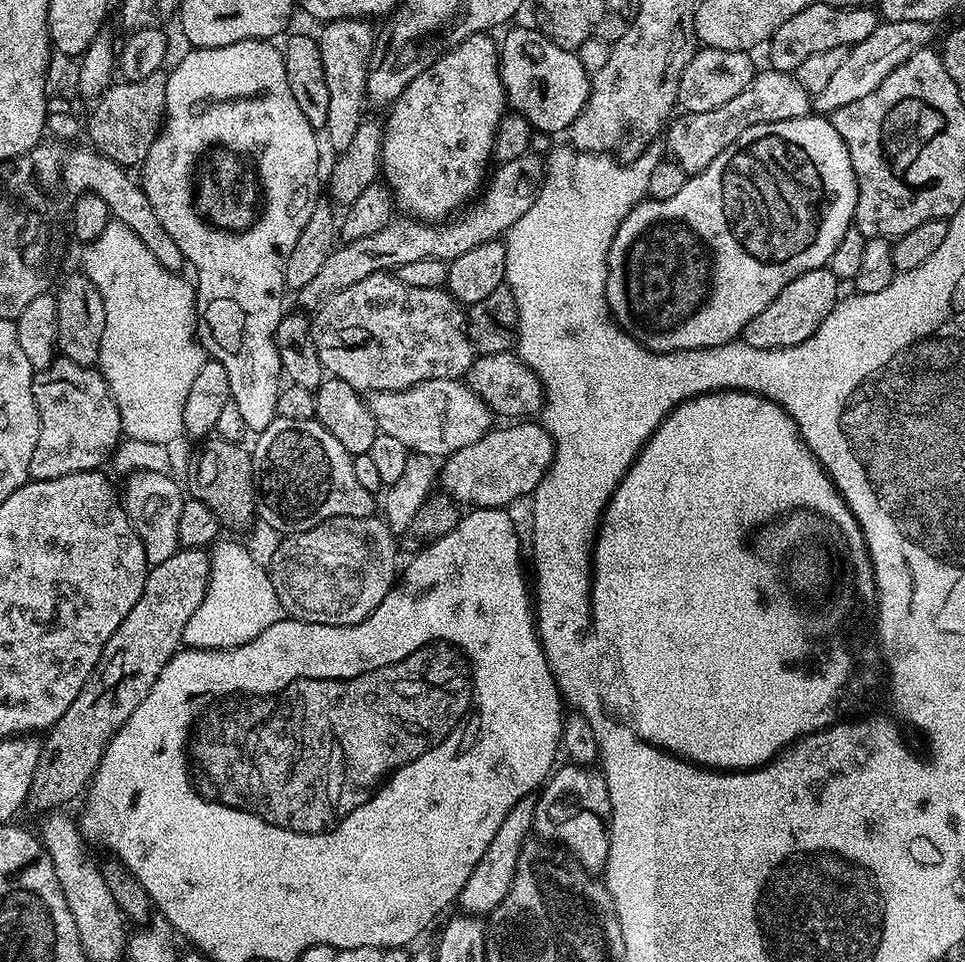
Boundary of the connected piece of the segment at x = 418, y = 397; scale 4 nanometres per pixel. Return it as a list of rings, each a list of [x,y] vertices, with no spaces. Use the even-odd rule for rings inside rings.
[[[423,380],[406,390],[374,392],[367,397],[380,432],[399,438],[409,453],[437,458],[452,456],[462,446],[478,442],[494,427],[494,413],[483,398],[460,380]]]

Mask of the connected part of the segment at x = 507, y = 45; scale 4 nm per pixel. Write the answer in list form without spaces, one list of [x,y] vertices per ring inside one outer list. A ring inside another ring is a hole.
[[[512,28],[498,44],[500,54],[500,77],[504,83],[504,95],[511,111],[531,122],[533,129],[540,132],[564,132],[571,129],[574,118],[582,114],[582,106],[586,106],[588,95],[592,89],[590,73],[579,61],[576,52],[566,50],[552,41],[551,35],[539,32],[536,28]]]

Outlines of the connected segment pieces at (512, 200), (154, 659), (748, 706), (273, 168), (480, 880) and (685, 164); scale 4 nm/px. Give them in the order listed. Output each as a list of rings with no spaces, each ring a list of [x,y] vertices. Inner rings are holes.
[[[529,150],[518,158],[503,161],[499,165],[500,169],[496,173],[493,171],[483,185],[478,199],[447,222],[396,218],[382,230],[366,234],[366,238],[341,243],[330,254],[330,258],[326,258],[326,263],[318,269],[316,277],[295,293],[297,302],[301,304],[297,305],[305,313],[312,314],[331,296],[346,290],[346,286],[354,286],[354,282],[362,282],[362,278],[370,278],[370,274],[401,268],[406,262],[415,262],[417,258],[453,260],[466,254],[466,250],[474,250],[474,246],[482,242],[503,237],[514,226],[514,222],[518,222],[518,218],[522,218],[522,214],[534,206],[534,198],[538,198],[540,193],[546,164],[534,153]]]
[[[181,547],[180,551],[166,558],[166,562],[158,562],[149,567],[142,598],[138,598],[138,602],[134,602],[134,610],[130,610],[130,614],[122,618],[122,626],[118,626],[118,630],[110,634],[110,642],[106,642],[100,655],[100,665],[93,672],[91,680],[86,682],[86,686],[82,686],[78,698],[70,702],[70,710],[66,710],[66,714],[58,718],[53,728],[47,729],[40,745],[38,766],[34,766],[34,778],[30,782],[26,801],[27,811],[47,814],[53,810],[63,809],[63,804],[70,803],[79,792],[81,795],[92,783],[92,775],[102,762],[102,754],[110,738],[114,738],[114,734],[128,721],[130,714],[138,710],[142,698],[150,694],[166,662],[170,662],[170,658],[181,651],[186,622],[190,622],[194,610],[202,606],[202,598],[208,589],[211,573],[209,553],[202,548]]]
[[[725,390],[725,391],[723,391],[723,392],[704,392],[704,393],[703,393],[703,394],[702,394],[702,395],[701,395],[701,396],[692,396],[692,397],[691,397],[691,398],[690,398],[690,399],[688,399],[688,400],[683,400],[683,401],[682,401],[682,402],[681,402],[681,404],[679,404],[679,405],[678,405],[678,406],[677,406],[677,407],[676,407],[676,408],[674,408],[674,409],[672,409],[672,411],[671,411],[671,412],[669,412],[669,414],[668,414],[668,417],[666,417],[666,418],[665,418],[665,419],[664,419],[664,421],[663,421],[663,422],[661,422],[661,423],[660,423],[660,425],[659,425],[659,426],[658,426],[658,427],[656,427],[656,429],[655,429],[655,430],[654,430],[654,434],[653,434],[653,435],[652,435],[652,436],[651,436],[651,437],[650,437],[650,438],[649,438],[649,440],[647,440],[647,442],[645,442],[645,443],[644,443],[644,449],[642,449],[642,451],[641,451],[641,452],[640,452],[640,453],[639,453],[639,454],[638,454],[638,455],[636,455],[636,460],[635,460],[635,461],[634,461],[634,463],[632,463],[632,465],[631,465],[631,466],[630,466],[630,470],[629,470],[629,471],[628,471],[628,472],[627,472],[627,474],[625,474],[625,476],[624,476],[624,477],[623,477],[623,478],[622,478],[622,482],[621,482],[621,483],[620,483],[620,485],[618,485],[618,487],[617,487],[617,488],[616,488],[616,489],[615,489],[615,490],[614,490],[614,494],[613,494],[613,495],[612,495],[612,497],[611,497],[611,498],[610,498],[610,502],[609,502],[609,503],[608,503],[608,505],[606,505],[606,506],[605,506],[605,507],[604,507],[604,516],[603,516],[603,517],[602,517],[602,518],[601,518],[601,519],[600,519],[600,527],[599,527],[599,528],[597,528],[597,530],[596,530],[596,546],[595,546],[595,548],[593,548],[593,549],[592,549],[592,623],[591,623],[591,627],[593,627],[593,628],[596,628],[596,629],[597,629],[597,630],[599,630],[599,631],[600,631],[600,632],[601,632],[601,633],[603,633],[603,636],[608,636],[608,639],[610,639],[610,640],[612,640],[612,642],[613,642],[613,644],[616,644],[616,646],[617,646],[617,648],[619,648],[619,652],[620,652],[620,656],[624,656],[624,672],[628,672],[628,680],[632,680],[632,684],[640,684],[640,688],[632,688],[632,692],[636,692],[636,704],[640,704],[640,730],[641,730],[641,732],[644,732],[644,741],[646,741],[646,742],[647,742],[647,744],[653,744],[653,745],[654,745],[654,746],[655,746],[655,747],[656,747],[656,748],[662,748],[662,749],[664,749],[664,751],[665,751],[665,752],[670,752],[670,753],[672,753],[672,755],[673,755],[673,756],[679,756],[679,757],[680,757],[680,759],[681,759],[681,760],[690,760],[690,761],[692,761],[692,763],[693,763],[693,764],[699,764],[699,765],[701,765],[701,766],[703,766],[703,767],[706,767],[706,768],[711,768],[711,769],[713,769],[713,770],[723,770],[723,771],[725,771],[725,772],[747,772],[747,771],[749,771],[749,770],[751,770],[751,769],[754,769],[754,768],[762,768],[762,767],[764,767],[764,765],[765,765],[765,764],[767,764],[767,763],[768,763],[768,761],[770,761],[770,760],[774,760],[774,759],[776,759],[776,757],[777,757],[777,756],[779,756],[779,755],[780,755],[780,753],[781,753],[781,752],[783,752],[783,751],[784,751],[784,749],[785,749],[785,748],[787,748],[787,747],[789,747],[789,746],[791,746],[791,745],[793,745],[793,744],[795,744],[795,743],[796,743],[796,741],[797,741],[797,740],[799,740],[799,739],[801,739],[801,738],[803,738],[803,737],[805,737],[805,736],[810,736],[810,735],[812,735],[812,733],[814,733],[814,732],[821,732],[821,731],[822,731],[822,729],[823,729],[823,728],[830,728],[830,727],[832,727],[832,725],[833,725],[833,724],[835,724],[835,723],[837,723],[837,722],[840,722],[840,721],[843,721],[843,720],[844,720],[844,719],[845,719],[845,718],[848,718],[848,715],[850,715],[850,714],[851,714],[851,712],[856,712],[856,711],[858,711],[858,710],[859,710],[859,708],[864,708],[864,707],[866,707],[866,706],[867,706],[867,704],[868,704],[868,703],[870,703],[870,702],[871,702],[871,700],[872,700],[872,699],[874,699],[874,698],[875,698],[875,696],[876,696],[876,695],[878,695],[878,694],[879,694],[879,692],[880,692],[880,679],[881,679],[881,680],[882,680],[882,681],[883,681],[883,680],[884,680],[884,679],[885,679],[885,676],[886,676],[886,668],[885,668],[885,665],[884,665],[884,664],[883,664],[883,663],[882,663],[882,649],[881,649],[881,647],[880,647],[880,645],[879,645],[879,643],[878,643],[878,636],[877,636],[877,633],[876,633],[876,632],[875,632],[875,631],[874,631],[874,620],[873,620],[873,617],[872,617],[872,620],[871,620],[871,618],[870,618],[870,617],[868,617],[868,615],[870,615],[870,614],[871,614],[871,612],[872,612],[872,615],[873,615],[873,612],[874,612],[874,609],[875,609],[875,608],[876,608],[876,607],[877,607],[877,604],[878,604],[878,601],[877,601],[877,598],[876,598],[876,574],[875,574],[875,572],[873,572],[873,570],[872,570],[872,559],[871,559],[871,558],[870,558],[870,557],[868,557],[868,543],[866,543],[866,541],[865,541],[865,540],[864,540],[864,535],[863,535],[863,534],[862,534],[862,530],[861,530],[861,529],[860,529],[860,523],[858,523],[858,522],[857,522],[857,520],[856,520],[856,519],[855,519],[855,518],[854,518],[854,514],[853,514],[853,513],[852,513],[852,511],[851,511],[851,510],[850,510],[850,506],[849,506],[849,505],[848,505],[848,503],[846,503],[846,501],[845,501],[845,500],[844,500],[844,499],[843,499],[843,498],[842,498],[842,494],[841,494],[841,493],[840,493],[840,492],[839,492],[839,491],[838,491],[838,490],[837,490],[837,489],[836,489],[836,484],[835,484],[835,483],[834,483],[834,481],[833,481],[833,480],[831,480],[831,478],[830,478],[830,477],[828,477],[828,471],[827,471],[827,470],[826,470],[826,469],[825,469],[825,468],[824,468],[824,467],[822,467],[822,465],[821,465],[821,464],[820,464],[820,463],[819,463],[819,462],[818,462],[818,458],[817,458],[817,457],[816,457],[816,456],[815,456],[815,454],[813,454],[813,452],[812,452],[812,451],[810,451],[810,450],[809,450],[809,449],[808,449],[808,447],[807,447],[807,446],[806,446],[806,442],[805,442],[805,441],[804,441],[804,440],[803,440],[803,439],[802,439],[802,438],[801,438],[801,437],[800,437],[800,431],[799,431],[799,430],[798,430],[798,426],[797,426],[797,425],[796,425],[796,424],[795,424],[795,422],[794,422],[794,421],[792,421],[792,416],[791,416],[791,414],[789,414],[789,412],[788,412],[788,411],[786,411],[786,409],[785,409],[785,408],[783,408],[783,407],[782,407],[782,406],[778,406],[778,405],[777,405],[777,404],[776,404],[776,403],[775,403],[775,402],[773,402],[773,400],[767,400],[767,398],[766,398],[766,397],[764,397],[764,396],[759,396],[759,395],[758,395],[758,393],[757,393],[757,392],[742,392],[742,391],[739,391],[739,390]]]
[[[243,40],[230,46],[217,48],[192,48],[176,64],[176,69],[168,72],[166,82],[166,106],[164,107],[165,121],[156,135],[154,146],[146,154],[142,165],[144,180],[142,187],[154,214],[158,214],[158,222],[166,226],[170,238],[178,242],[178,250],[182,250],[185,261],[196,267],[196,335],[205,353],[211,359],[224,364],[228,379],[228,395],[238,406],[246,426],[264,424],[264,416],[277,416],[276,407],[282,389],[282,373],[280,359],[274,342],[274,334],[278,330],[278,322],[283,318],[284,305],[284,271],[286,262],[298,242],[298,234],[306,227],[310,213],[322,196],[322,172],[320,176],[320,144],[316,141],[317,129],[306,122],[298,102],[294,102],[294,94],[290,94],[290,82],[286,82],[286,66],[284,54],[275,43],[267,40]]]
[[[535,799],[519,800],[506,814],[502,826],[498,826],[498,834],[490,846],[486,846],[486,854],[482,854],[482,862],[474,866],[474,874],[466,878],[466,886],[462,886],[458,908],[461,913],[469,916],[487,917],[506,898],[510,886],[514,882],[514,870],[518,866],[518,858],[522,854],[524,845],[528,843],[533,835],[534,814],[538,811],[538,804]]]
[[[769,67],[766,72],[757,71],[752,78],[752,85],[742,90],[742,94],[730,98],[726,106],[718,106],[718,110],[677,115],[666,128],[666,152],[678,166],[682,166],[684,172],[695,174],[706,170],[706,166],[710,166],[710,162],[714,162],[714,158],[718,158],[722,150],[742,138],[742,134],[746,134],[750,126],[802,118],[812,111],[812,96],[802,86],[800,79],[791,72],[779,72]]]

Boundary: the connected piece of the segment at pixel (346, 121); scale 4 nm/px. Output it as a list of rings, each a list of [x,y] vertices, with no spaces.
[[[364,18],[351,20],[330,20],[318,32],[318,50],[322,54],[322,71],[326,73],[326,90],[330,93],[330,111],[326,114],[326,126],[323,131],[328,135],[328,144],[333,153],[339,154],[354,142],[366,114],[366,82],[368,81],[368,63],[376,45],[375,27],[371,28]]]

